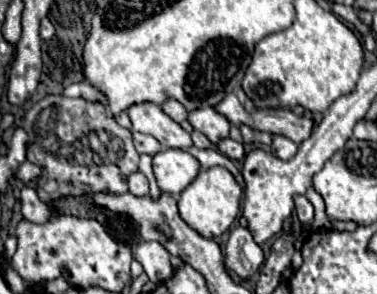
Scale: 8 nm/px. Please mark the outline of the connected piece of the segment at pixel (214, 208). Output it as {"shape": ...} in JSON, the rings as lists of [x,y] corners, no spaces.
{"shape":[[[214,166],[214,168],[200,170],[200,174],[192,180],[192,184],[188,184],[182,190],[182,194],[178,198],[180,218],[204,238],[222,236],[224,232],[228,232],[230,224],[240,216],[242,194],[244,192],[242,192],[240,184],[234,180],[234,176],[226,168]]]}

